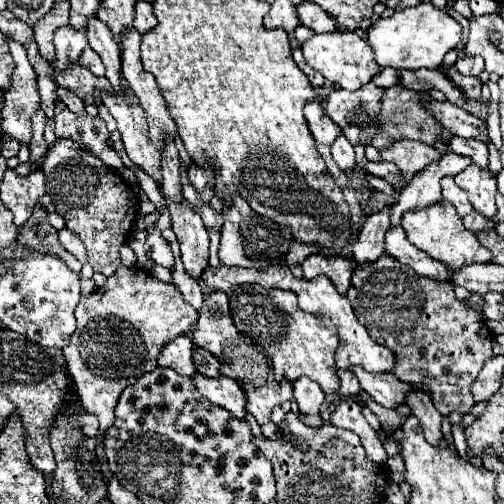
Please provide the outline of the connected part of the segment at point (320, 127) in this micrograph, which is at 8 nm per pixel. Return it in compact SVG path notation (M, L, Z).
M320 102L308 104L304 108L304 116L308 120L308 126L310 126L310 132L316 140L316 144L330 146L342 134L342 130L336 126L336 122L330 120L330 116L326 114L326 110L322 108Z

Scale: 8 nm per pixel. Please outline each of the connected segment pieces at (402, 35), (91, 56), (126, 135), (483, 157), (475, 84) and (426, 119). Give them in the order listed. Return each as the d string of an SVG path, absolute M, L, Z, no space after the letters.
M422 2L414 8L398 10L390 18L380 18L372 28L368 36L368 46L372 48L376 62L386 68L406 68L406 70L418 70L418 68L430 68L436 70L446 52L456 48L456 44L462 38L462 26L446 12L434 8L430 2Z
M86 48L86 50L82 52L82 56L80 56L80 64L82 64L84 68L88 68L94 76L104 76L104 72L106 72L106 68L104 68L100 56L98 56L92 48Z
M132 92L126 96L120 94L106 94L104 106L118 122L118 132L122 134L124 150L128 158L146 172L158 186L162 186L162 164L160 152L154 148L148 136L148 124L144 110L138 106L138 100Z
M454 136L454 140L448 142L448 146L462 156L468 156L472 160L472 164L486 168L488 166L488 148L484 142L478 142L474 138L458 138Z
M454 68L448 72L448 76L450 76L450 78L452 78L460 88L464 88L464 90L466 90L466 94L468 94L470 98L478 98L480 88L482 88L482 82L480 82L478 78L470 78L470 76L456 74L456 70L454 70Z
M390 86L386 88L386 96L384 96L384 104L382 104L382 112L380 112L380 122L384 124L384 130L378 134L378 138L372 140L372 146L384 150L386 146L392 146L392 142L398 140L420 140L428 146L434 146L436 142L448 142L454 134L446 128L442 128L442 124L428 114L426 104L430 102L430 92L416 92L416 90L406 90L402 86Z

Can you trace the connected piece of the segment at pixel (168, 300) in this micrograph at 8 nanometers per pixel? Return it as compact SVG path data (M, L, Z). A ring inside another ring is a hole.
M120 266L108 278L104 288L98 288L94 294L80 298L74 314L76 314L76 330L70 336L70 344L64 346L62 350L68 362L70 376L74 378L76 388L80 392L82 406L86 408L86 412L98 418L100 432L102 436L106 436L106 430L114 422L114 406L122 390L130 384L130 378L132 382L136 382L142 374L154 370L158 366L156 358L162 346L172 338L176 338L178 334L190 332L198 320L198 312L188 302L184 302L182 292L178 290L176 284L160 282L140 266L132 266L132 268Z

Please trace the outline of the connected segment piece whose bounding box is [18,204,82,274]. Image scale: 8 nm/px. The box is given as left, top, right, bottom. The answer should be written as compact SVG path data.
M36 204L26 226L18 228L18 242L22 242L22 246L34 246L34 250L46 250L46 254L64 258L66 266L70 266L70 270L76 274L82 270L82 264L58 242L58 232L48 224L46 210L40 204Z

